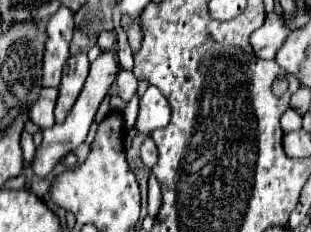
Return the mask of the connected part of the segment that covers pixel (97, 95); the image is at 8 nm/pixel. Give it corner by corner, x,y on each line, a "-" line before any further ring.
112,49
102,51
102,53
98,55
98,59
90,63
90,73
88,73
88,79
86,79
86,83
84,83
84,89
82,89
78,101
74,103
72,111
68,113
66,121
64,121
62,125
54,125
54,127
42,131
44,141
42,141
42,145
38,147
36,157
34,157
34,161
32,161
32,169
34,169
36,175
46,177
46,175
52,171
52,167
54,167
66,153
74,151
78,145
84,143
84,139
86,139
86,135
88,135
88,131
90,131
90,125
92,125
92,121
94,121
94,115
96,115
96,111
98,111
98,105
102,103
102,99
106,97
108,89
110,89
112,83
116,81
116,75
118,75
118,63
116,63
116,55
114,55

